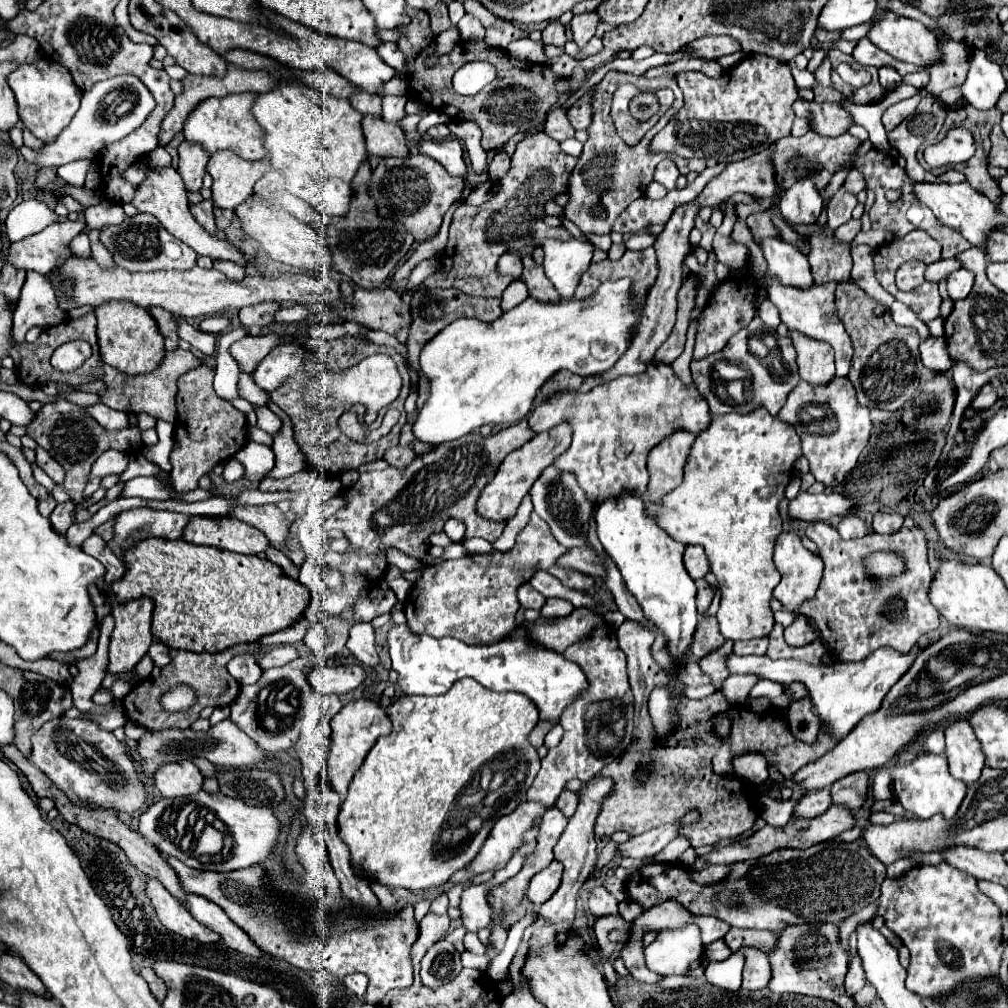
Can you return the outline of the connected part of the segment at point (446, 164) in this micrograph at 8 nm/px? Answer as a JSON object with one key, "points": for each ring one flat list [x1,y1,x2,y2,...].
{"points":[[424,141,420,151,436,159,450,175,466,177,466,163,462,159,462,147,458,141]]}

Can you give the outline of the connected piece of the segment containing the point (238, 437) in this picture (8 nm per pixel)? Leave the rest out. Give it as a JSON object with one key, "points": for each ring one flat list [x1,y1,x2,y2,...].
{"points":[[198,365,178,379,178,421,174,427,174,453,170,453,174,489,180,493,198,487,198,479,206,475,216,463,230,459,248,443,248,421,230,401,218,399,212,389,214,369]]}

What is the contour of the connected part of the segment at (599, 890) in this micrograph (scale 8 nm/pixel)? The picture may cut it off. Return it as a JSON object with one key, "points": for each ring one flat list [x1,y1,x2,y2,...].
{"points":[[594,887,590,891,588,899,590,913,594,917,604,917,604,915,618,915,618,901,614,899,612,893,608,893,604,887]]}

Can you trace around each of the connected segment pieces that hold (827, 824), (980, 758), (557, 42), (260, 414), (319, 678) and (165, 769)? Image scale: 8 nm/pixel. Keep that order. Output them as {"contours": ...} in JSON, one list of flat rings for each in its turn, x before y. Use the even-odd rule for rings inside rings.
{"contours":[[[832,805,826,813,814,817,814,819,794,819,794,821,788,821,784,827,762,827,760,831,756,831,752,837,744,839,744,841,738,841,734,845,728,845,728,847,720,847,712,853,706,855,708,863,716,865,716,863,724,863,724,865,730,865,730,863,738,863,738,861,746,861,750,857,762,857,766,853,772,853,774,849,806,849,806,847,812,847,814,843,822,843,822,841,830,841,834,839,836,835,844,833,846,829,852,829,854,827,854,817,852,813,846,809,846,807,836,807]],[[956,719,944,725,944,735,950,773,966,785,976,783,984,767,984,755,972,727,966,719]],[[550,23,544,31,542,31,542,41,554,47,564,47,566,43,566,35,564,35,564,25,562,23]],[[256,405,256,417,258,417,258,423,256,423,256,425,258,425,260,429,264,429,266,433,270,433,270,435,274,435,274,433,282,427,280,417,274,415,266,405,262,405,262,407]],[[320,665,308,675,318,693,348,695,364,685,366,671,362,665]],[[192,761,166,763,158,767,154,775,154,785,162,797,188,797,202,789,204,777]]]}

